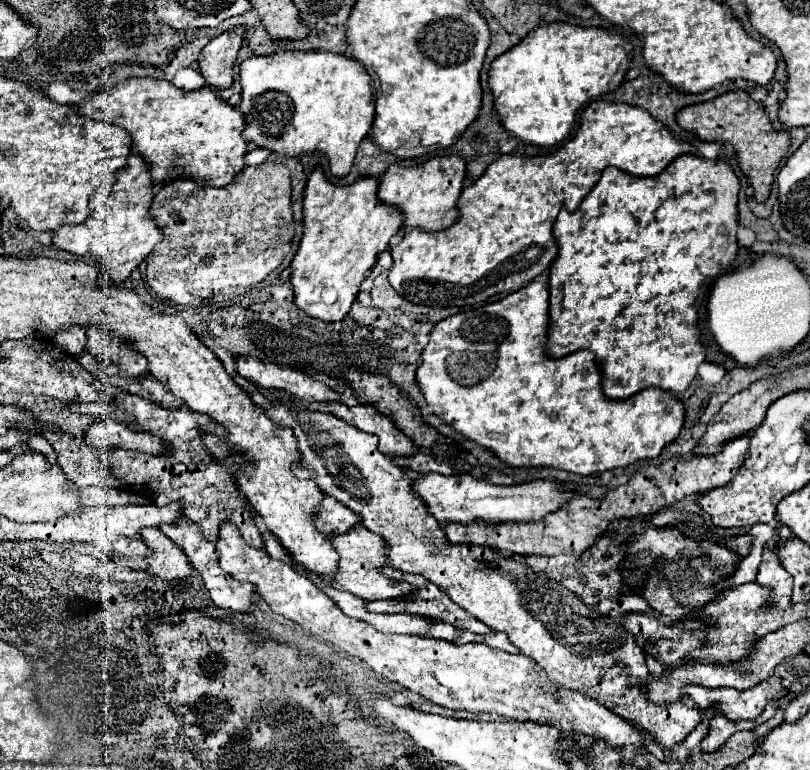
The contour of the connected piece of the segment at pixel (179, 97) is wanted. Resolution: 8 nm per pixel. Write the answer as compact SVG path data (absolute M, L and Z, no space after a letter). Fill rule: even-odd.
M150 77L128 79L116 85L116 89L94 93L92 99L78 105L78 111L84 117L116 123L126 129L132 137L134 151L152 165L156 189L176 179L196 177L206 181L206 185L224 187L244 169L244 155L250 151L250 141L242 137L244 115L210 87L182 91L170 81Z

